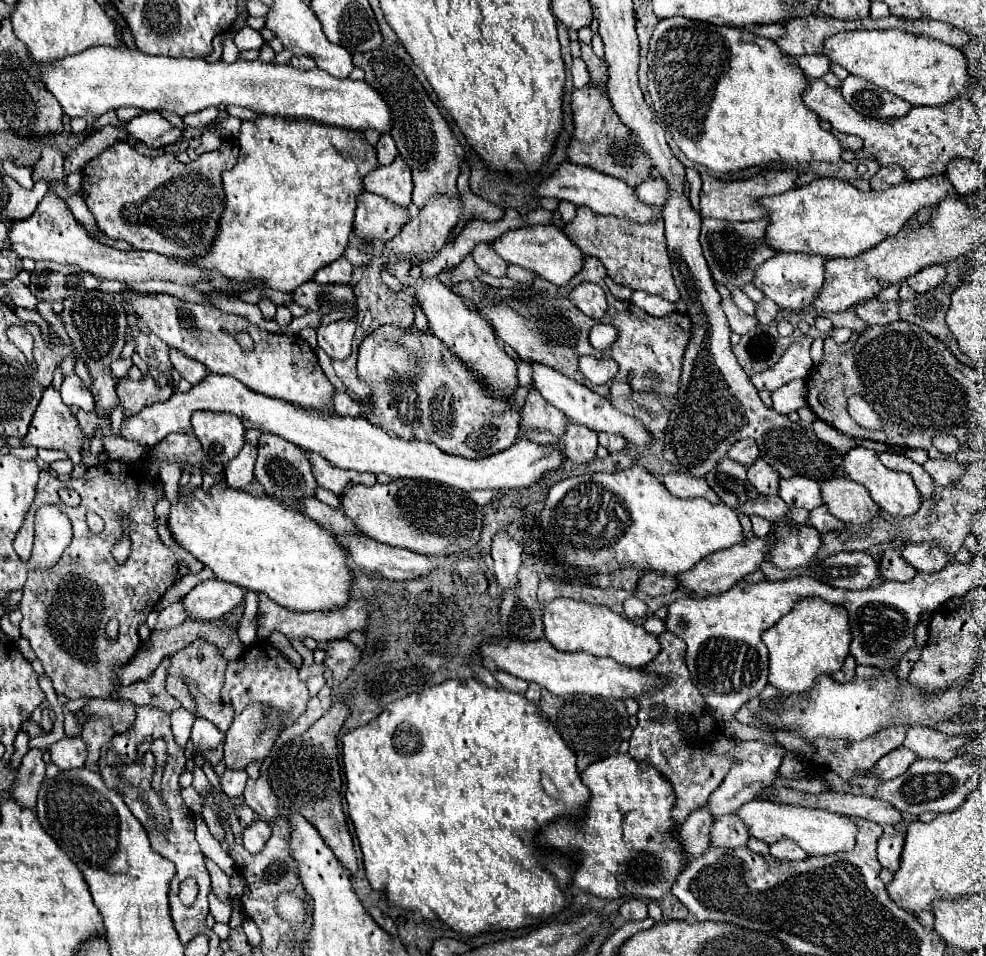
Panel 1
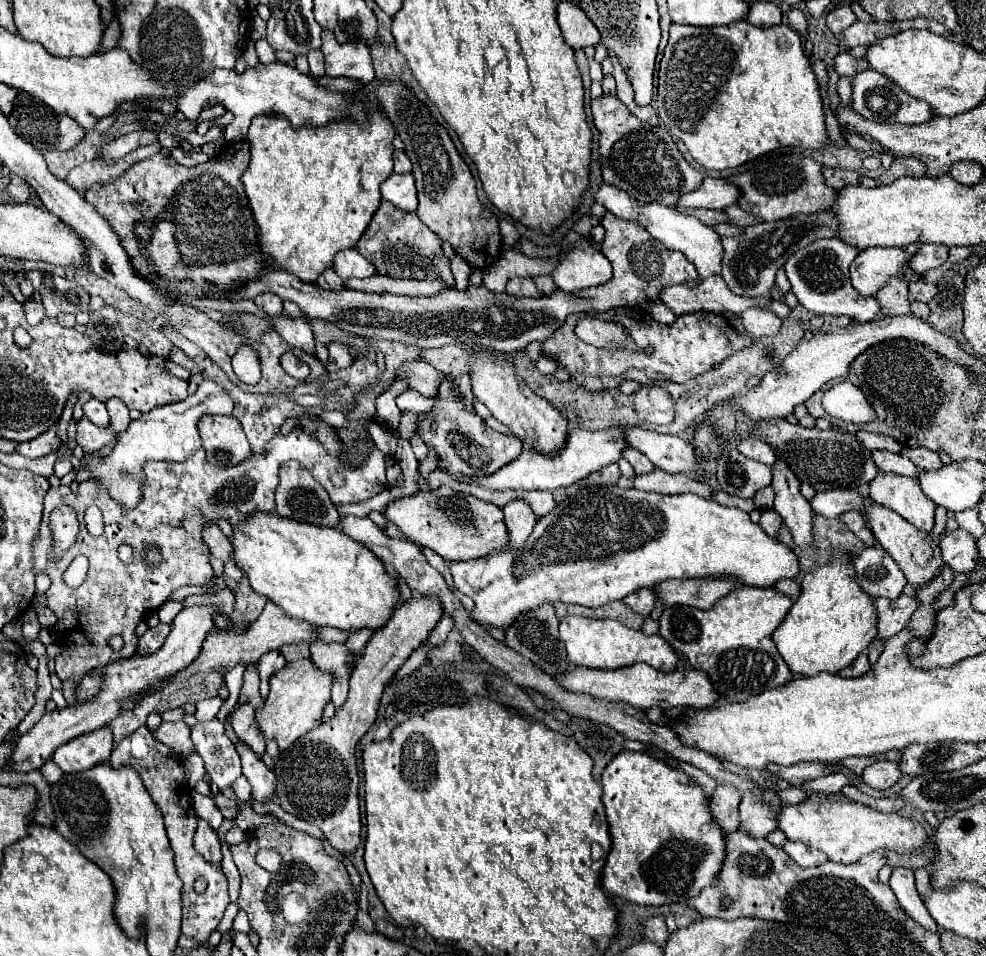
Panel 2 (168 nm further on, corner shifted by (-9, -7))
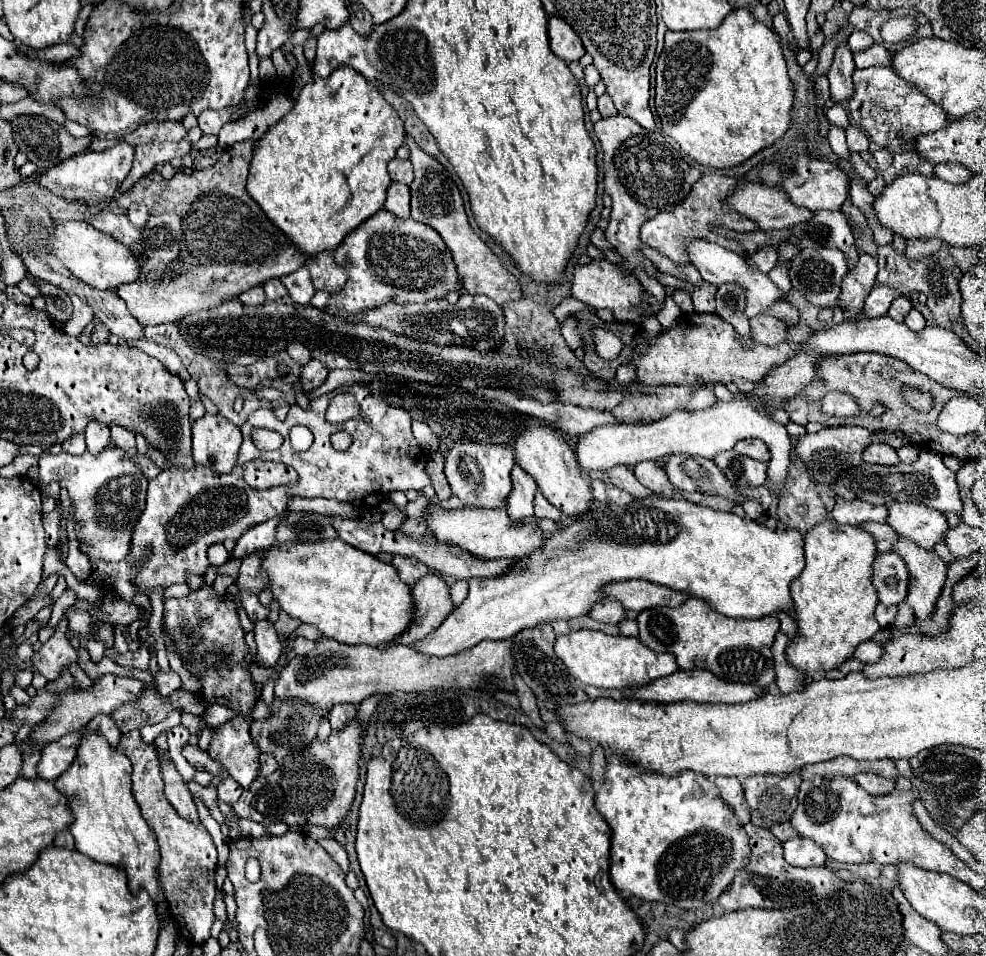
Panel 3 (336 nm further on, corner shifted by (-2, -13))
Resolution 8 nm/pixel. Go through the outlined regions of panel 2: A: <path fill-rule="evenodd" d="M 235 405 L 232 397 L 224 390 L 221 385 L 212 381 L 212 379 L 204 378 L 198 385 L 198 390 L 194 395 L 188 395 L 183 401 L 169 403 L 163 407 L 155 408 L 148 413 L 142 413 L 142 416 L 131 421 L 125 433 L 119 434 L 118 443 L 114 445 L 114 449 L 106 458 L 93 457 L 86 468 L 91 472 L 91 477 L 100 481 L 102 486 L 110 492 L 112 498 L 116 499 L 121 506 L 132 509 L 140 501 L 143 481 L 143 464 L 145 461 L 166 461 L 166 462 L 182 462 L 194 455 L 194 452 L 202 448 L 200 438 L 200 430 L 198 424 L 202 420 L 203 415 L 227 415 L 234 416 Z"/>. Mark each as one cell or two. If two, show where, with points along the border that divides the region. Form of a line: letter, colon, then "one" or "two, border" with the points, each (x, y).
A: one

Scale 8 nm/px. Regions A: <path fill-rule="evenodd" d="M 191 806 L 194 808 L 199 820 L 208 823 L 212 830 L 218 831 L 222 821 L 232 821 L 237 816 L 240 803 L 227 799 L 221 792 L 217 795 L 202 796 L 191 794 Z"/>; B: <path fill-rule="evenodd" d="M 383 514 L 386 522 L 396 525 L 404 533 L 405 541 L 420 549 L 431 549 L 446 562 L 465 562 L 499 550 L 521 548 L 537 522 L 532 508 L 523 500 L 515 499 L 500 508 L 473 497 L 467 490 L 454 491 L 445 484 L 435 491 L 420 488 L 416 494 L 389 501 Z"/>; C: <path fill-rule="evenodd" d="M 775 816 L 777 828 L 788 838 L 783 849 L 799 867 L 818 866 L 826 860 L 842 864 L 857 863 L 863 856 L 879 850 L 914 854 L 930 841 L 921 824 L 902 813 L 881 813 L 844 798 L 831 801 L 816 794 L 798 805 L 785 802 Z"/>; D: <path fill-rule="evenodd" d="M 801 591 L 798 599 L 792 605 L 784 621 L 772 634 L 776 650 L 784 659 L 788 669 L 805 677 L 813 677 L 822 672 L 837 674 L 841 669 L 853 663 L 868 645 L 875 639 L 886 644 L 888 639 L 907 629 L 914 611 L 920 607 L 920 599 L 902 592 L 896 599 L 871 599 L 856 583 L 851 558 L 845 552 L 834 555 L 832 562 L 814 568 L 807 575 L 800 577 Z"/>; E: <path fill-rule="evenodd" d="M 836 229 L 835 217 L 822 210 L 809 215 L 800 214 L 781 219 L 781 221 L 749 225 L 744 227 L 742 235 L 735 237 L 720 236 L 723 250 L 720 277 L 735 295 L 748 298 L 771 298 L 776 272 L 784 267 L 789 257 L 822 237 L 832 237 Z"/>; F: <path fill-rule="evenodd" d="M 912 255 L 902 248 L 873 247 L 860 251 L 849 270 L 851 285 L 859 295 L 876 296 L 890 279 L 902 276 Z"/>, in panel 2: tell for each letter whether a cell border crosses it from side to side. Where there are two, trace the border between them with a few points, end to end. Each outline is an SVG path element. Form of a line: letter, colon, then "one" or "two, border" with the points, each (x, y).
A: two, border (213, 796), (216, 806), (225, 819)
B: two, border (502, 508), (503, 522), (508, 536), (504, 548)
C: two, border (787, 840), (799, 841), (808, 847), (817, 848), (828, 859)
D: two, border (873, 599), (872, 603), (876, 616), (875, 638)
E: one
F: one

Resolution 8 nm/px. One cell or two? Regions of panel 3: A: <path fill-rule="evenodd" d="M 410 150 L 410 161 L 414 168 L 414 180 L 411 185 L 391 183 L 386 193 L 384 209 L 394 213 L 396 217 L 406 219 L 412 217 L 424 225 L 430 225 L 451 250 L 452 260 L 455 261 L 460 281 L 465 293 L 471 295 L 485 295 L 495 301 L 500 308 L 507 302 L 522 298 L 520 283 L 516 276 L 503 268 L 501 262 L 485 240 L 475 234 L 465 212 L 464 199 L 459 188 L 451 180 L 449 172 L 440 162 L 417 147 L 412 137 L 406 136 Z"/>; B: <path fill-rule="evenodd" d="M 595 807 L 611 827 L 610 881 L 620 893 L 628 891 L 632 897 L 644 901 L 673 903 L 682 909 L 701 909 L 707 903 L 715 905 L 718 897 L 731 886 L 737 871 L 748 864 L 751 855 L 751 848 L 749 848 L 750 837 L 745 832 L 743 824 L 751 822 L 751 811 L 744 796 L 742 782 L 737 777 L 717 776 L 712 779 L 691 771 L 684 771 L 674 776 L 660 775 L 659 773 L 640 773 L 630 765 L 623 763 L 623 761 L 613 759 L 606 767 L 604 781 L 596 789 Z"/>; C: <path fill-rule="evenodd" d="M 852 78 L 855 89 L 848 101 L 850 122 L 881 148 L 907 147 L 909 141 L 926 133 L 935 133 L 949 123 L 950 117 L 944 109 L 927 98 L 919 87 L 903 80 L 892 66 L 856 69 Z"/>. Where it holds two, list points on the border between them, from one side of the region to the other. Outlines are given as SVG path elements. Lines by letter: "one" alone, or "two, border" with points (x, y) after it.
A: two, border (410, 186), (410, 201), (410, 216)
B: two, border (713, 779), (720, 797), (742, 824)
C: one

